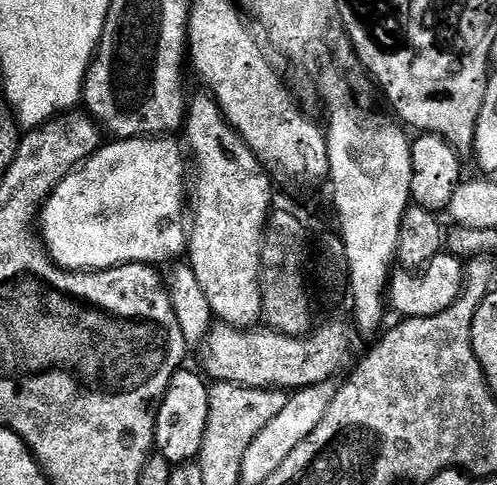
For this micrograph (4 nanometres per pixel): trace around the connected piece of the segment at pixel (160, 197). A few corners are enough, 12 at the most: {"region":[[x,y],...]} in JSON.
{"region":[[115,139],[40,208],[71,272],[188,244],[183,149]]}

